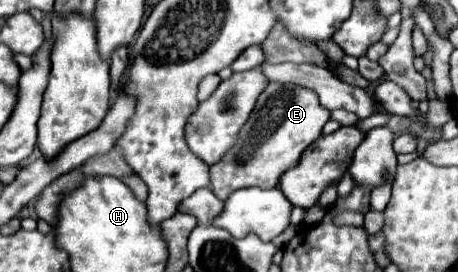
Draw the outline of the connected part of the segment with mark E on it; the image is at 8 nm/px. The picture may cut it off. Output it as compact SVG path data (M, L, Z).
M269 83L259 95L249 121L241 127L235 145L211 165L211 191L223 201L241 187L273 189L279 175L293 167L301 153L321 135L323 125L331 119L331 111L321 107L313 89L293 83Z

